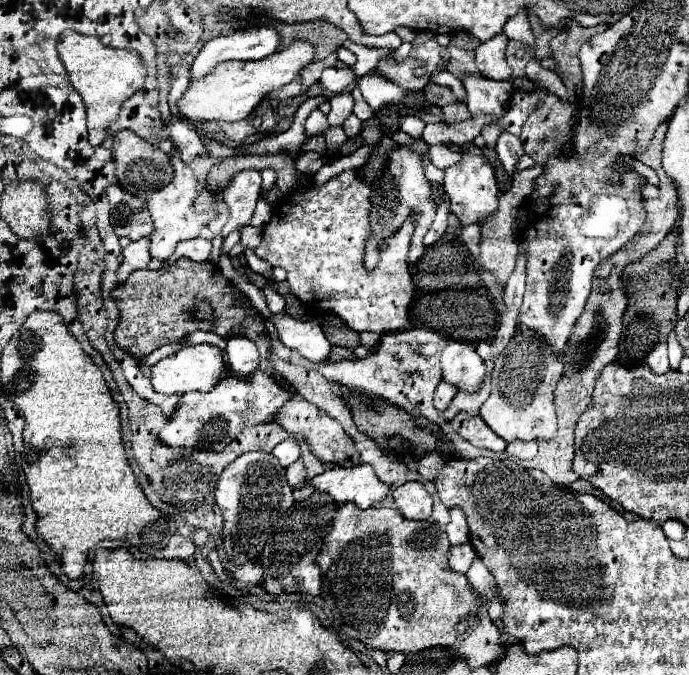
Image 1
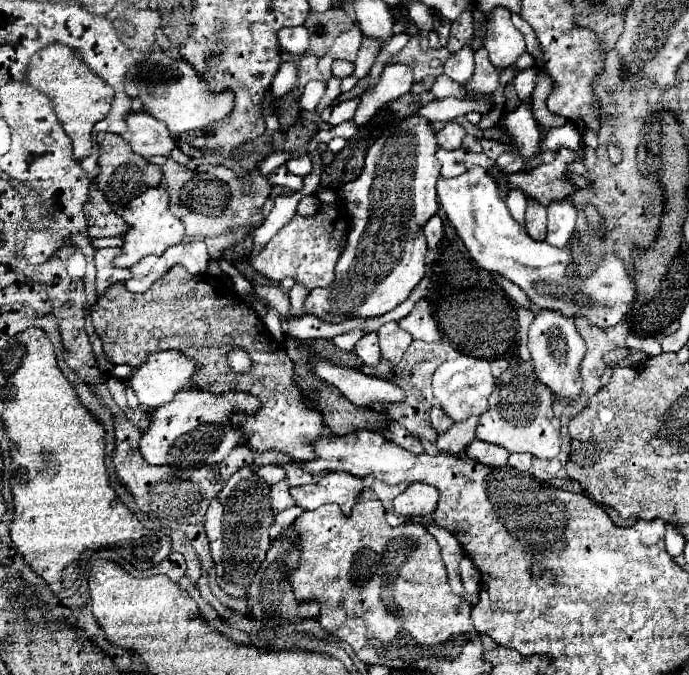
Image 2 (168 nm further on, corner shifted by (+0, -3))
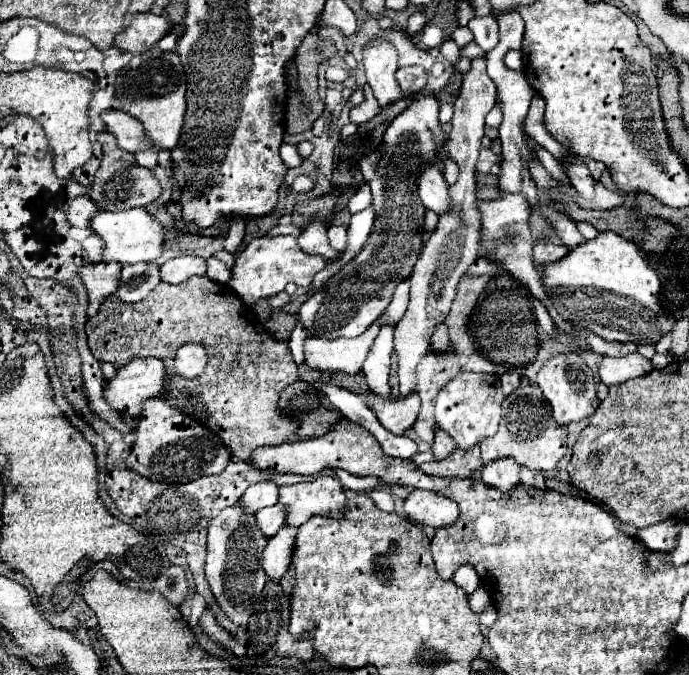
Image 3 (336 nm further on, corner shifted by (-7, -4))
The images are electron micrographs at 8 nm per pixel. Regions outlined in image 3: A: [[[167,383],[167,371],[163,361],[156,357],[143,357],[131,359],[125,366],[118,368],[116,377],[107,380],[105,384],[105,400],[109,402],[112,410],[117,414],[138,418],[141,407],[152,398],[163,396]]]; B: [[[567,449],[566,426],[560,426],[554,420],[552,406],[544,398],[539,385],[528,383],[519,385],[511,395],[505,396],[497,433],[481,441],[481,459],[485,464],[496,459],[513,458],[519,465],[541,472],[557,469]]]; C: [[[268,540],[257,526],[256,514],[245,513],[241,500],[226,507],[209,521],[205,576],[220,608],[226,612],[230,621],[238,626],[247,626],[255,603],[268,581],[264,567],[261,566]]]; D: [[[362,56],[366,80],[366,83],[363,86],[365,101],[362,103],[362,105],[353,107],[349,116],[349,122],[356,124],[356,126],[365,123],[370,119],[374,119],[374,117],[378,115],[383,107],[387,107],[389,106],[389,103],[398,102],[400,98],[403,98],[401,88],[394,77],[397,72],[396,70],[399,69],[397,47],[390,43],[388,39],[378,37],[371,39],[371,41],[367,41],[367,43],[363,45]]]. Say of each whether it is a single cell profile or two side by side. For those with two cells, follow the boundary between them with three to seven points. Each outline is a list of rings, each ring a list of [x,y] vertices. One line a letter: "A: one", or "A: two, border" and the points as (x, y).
A: one
B: one
C: one
D: two, border (366, 81), (373, 95), (381, 108)

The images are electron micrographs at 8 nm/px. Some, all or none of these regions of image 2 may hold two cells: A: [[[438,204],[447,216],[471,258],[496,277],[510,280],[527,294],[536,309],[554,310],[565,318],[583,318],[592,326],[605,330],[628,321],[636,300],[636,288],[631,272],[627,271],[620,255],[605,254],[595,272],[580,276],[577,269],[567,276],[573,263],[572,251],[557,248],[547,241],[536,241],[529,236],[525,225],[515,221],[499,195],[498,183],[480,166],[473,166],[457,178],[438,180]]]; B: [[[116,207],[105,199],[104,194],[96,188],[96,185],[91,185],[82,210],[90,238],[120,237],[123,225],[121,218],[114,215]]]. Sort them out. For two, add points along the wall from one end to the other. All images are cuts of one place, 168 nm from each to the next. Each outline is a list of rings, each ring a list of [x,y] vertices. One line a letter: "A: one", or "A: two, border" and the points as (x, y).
A: one
B: one

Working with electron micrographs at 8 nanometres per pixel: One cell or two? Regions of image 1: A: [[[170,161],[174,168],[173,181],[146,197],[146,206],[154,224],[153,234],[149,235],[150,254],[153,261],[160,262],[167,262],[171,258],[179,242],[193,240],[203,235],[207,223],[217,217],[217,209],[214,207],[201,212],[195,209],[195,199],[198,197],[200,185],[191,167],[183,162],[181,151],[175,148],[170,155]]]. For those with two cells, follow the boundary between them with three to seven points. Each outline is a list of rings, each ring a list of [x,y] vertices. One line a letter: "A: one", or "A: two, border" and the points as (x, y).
A: one

